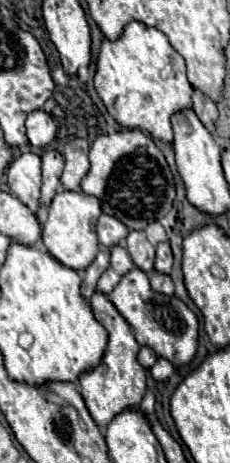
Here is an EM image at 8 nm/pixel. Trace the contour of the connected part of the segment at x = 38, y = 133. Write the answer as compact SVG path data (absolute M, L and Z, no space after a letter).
M34 111L26 119L26 135L34 147L42 149L48 143L52 143L54 135L56 135L56 123L48 113Z

